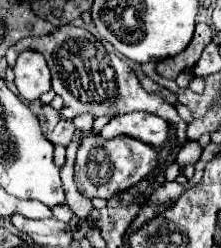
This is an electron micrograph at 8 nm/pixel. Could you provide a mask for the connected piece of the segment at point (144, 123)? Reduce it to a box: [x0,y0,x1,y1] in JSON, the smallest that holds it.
[101,111,171,147]

